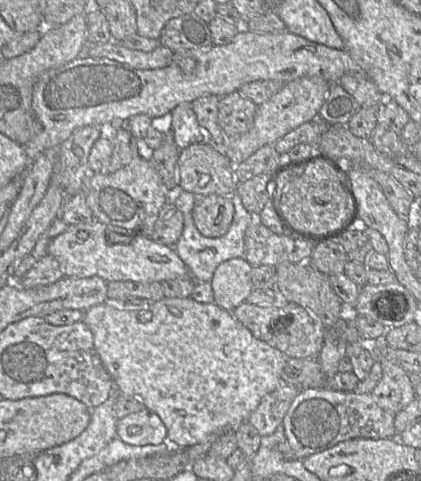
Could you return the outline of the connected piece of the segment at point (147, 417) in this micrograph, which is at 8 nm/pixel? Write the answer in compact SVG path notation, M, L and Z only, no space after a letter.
M147 408L117 422L117 437L134 446L158 445L167 441L167 429L160 417Z

